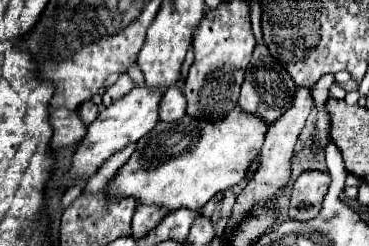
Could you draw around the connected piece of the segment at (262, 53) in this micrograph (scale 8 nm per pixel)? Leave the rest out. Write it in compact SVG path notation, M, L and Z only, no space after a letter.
M259 43L253 51L253 57L251 57L251 63L247 67L247 73L245 73L245 81L241 85L241 95L239 95L239 107L243 111L253 111L257 115L261 115L267 123L273 123L293 101L293 95L295 95L295 83L291 79L291 75L287 75L287 71L281 67L281 63L277 63L267 47L263 43Z

